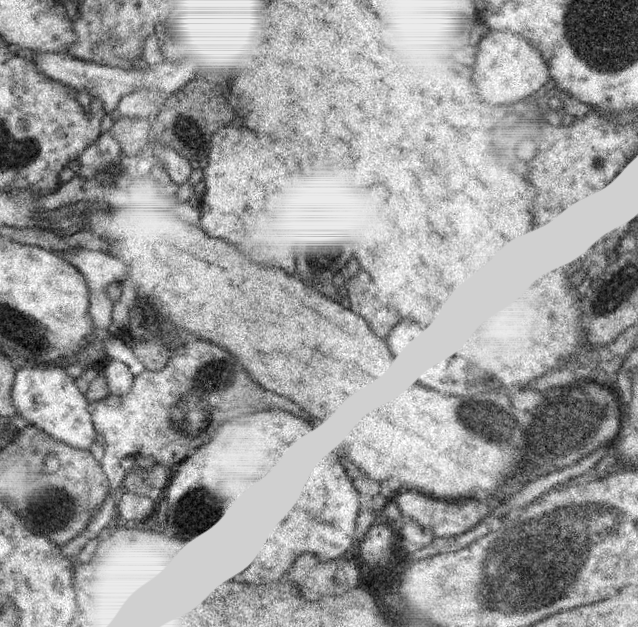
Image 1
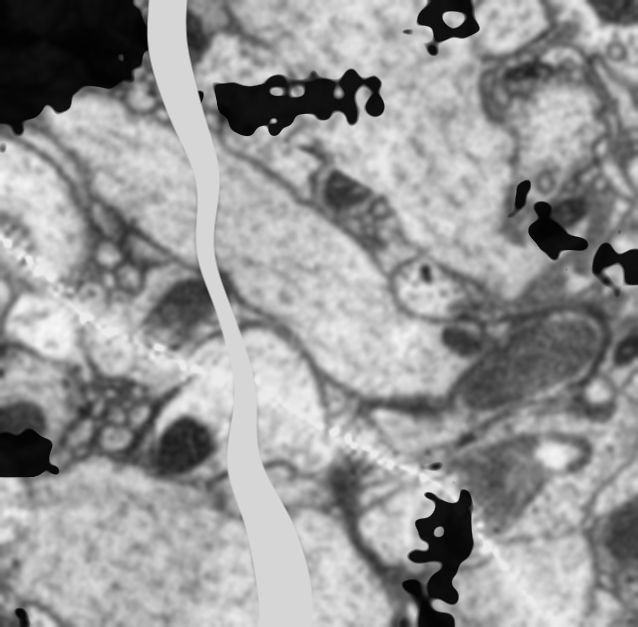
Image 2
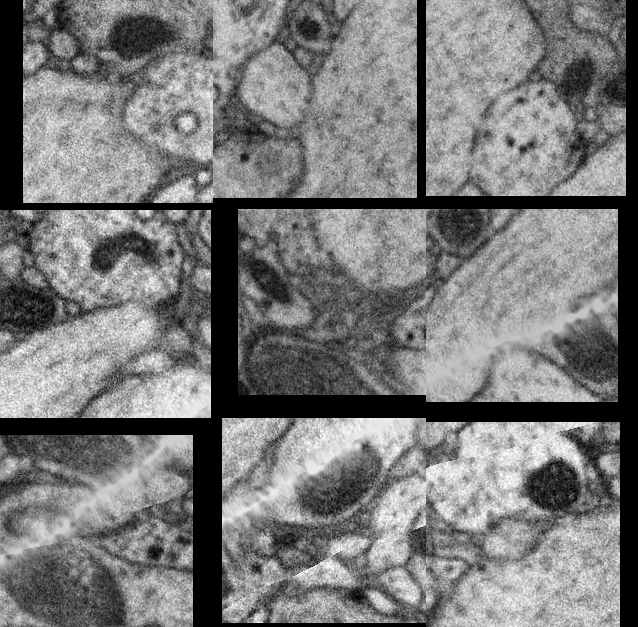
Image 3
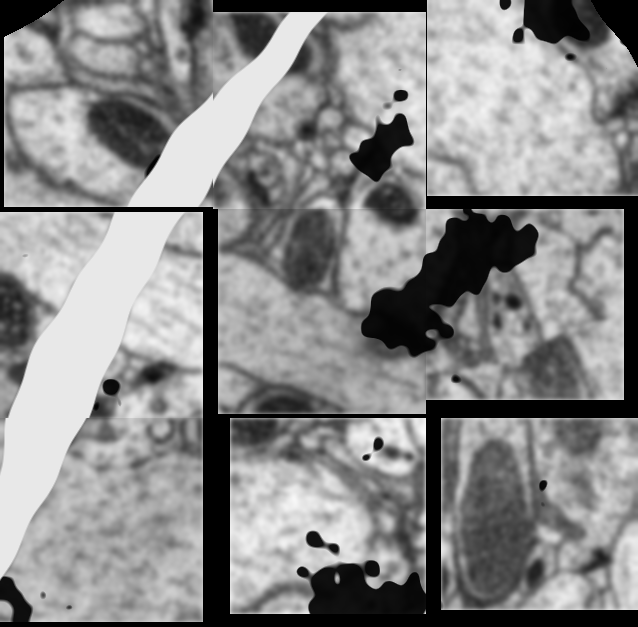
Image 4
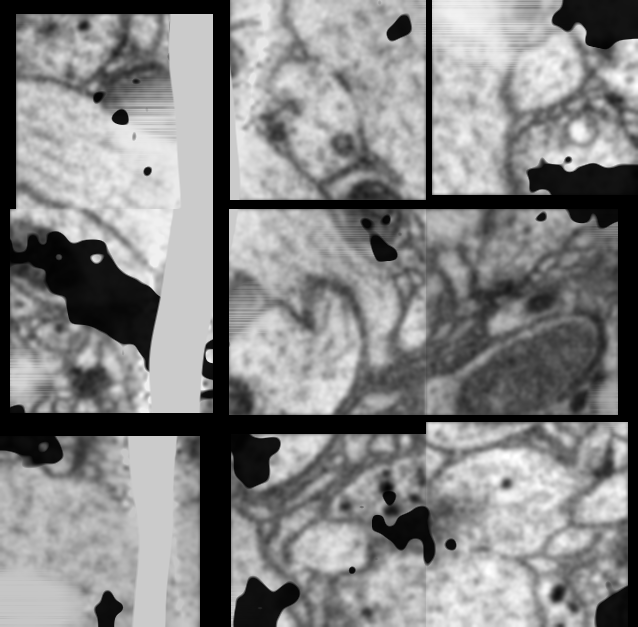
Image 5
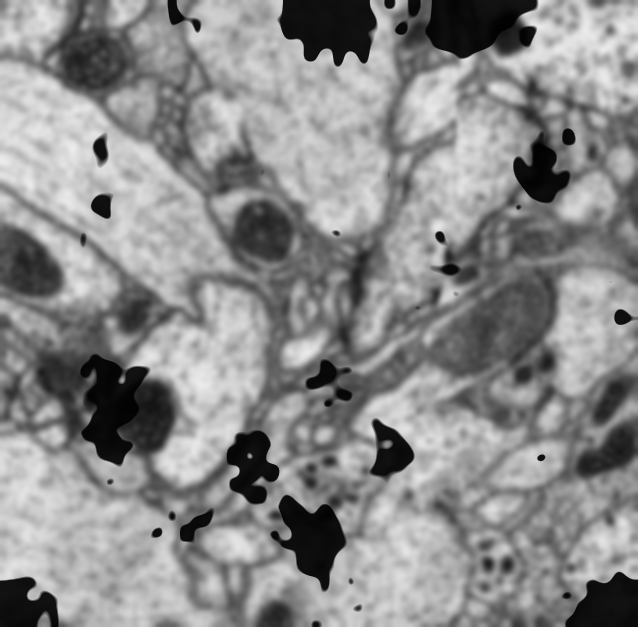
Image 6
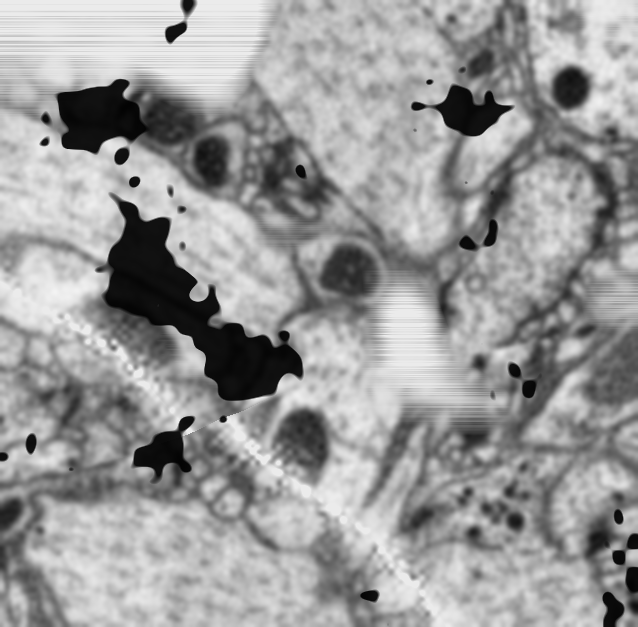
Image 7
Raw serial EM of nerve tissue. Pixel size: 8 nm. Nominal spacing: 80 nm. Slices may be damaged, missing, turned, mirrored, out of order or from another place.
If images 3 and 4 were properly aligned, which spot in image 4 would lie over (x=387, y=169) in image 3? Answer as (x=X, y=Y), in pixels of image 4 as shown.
(x=234, y=531)

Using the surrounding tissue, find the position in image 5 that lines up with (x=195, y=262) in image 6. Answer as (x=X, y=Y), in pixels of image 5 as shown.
(x=294, y=250)

